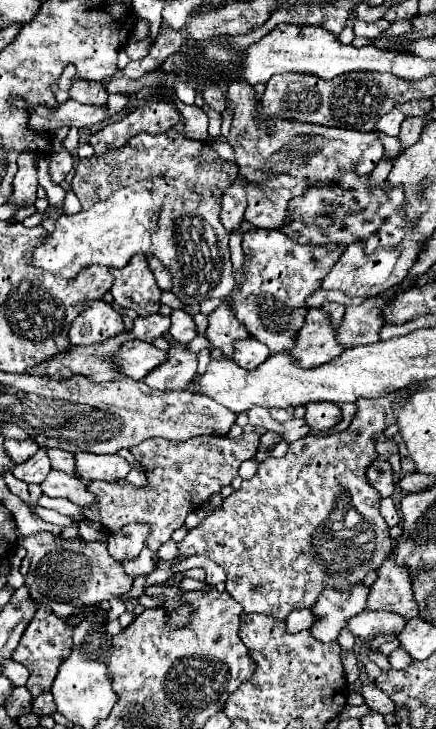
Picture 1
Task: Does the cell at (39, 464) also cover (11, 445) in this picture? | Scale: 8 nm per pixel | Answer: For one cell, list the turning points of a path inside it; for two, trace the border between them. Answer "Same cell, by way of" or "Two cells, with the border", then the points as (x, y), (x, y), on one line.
Two cells, with the border (15, 466), (19, 465), (20, 463), (23, 463), (24, 461), (29, 460), (29, 458), (32, 458), (38, 452), (38, 449), (40, 447)

